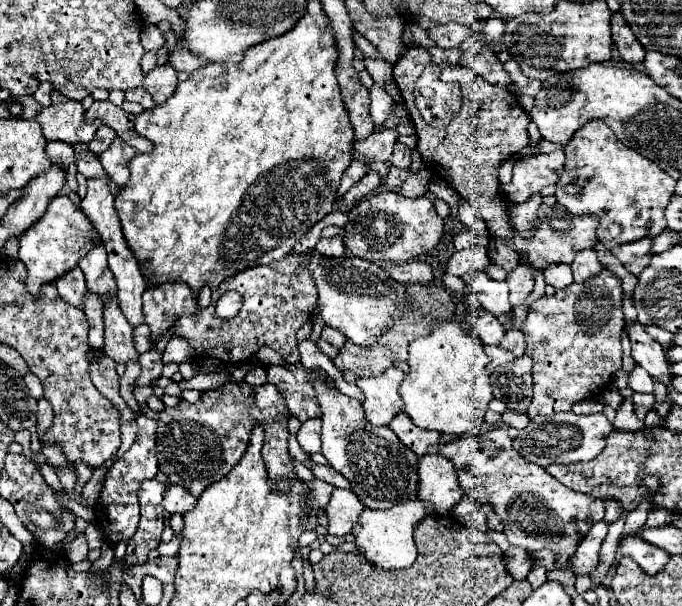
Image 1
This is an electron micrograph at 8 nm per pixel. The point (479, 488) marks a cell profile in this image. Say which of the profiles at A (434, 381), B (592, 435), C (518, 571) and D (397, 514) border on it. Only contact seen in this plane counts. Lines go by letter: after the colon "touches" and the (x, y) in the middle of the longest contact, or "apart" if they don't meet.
A: touches (466, 435)
B: touches (532, 462)
C: touches (522, 548)
D: apart

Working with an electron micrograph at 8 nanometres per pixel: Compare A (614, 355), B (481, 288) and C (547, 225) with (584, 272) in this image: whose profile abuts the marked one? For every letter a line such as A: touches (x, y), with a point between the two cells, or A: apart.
A: touches (589, 277)
B: apart
C: touches (579, 252)

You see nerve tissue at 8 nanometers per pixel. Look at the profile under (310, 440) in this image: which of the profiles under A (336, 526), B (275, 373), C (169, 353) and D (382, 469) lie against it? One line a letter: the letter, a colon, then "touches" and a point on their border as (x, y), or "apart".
A: apart
B: touches (311, 418)
C: apart
D: touches (321, 435)

